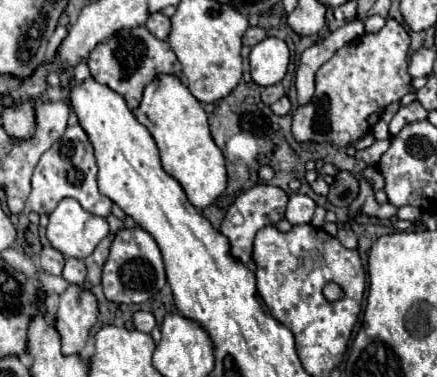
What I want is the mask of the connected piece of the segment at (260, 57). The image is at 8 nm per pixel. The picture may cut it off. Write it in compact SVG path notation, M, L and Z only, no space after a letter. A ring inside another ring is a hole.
M265 38L251 48L251 76L259 86L273 86L283 80L289 66L289 48L281 38Z

